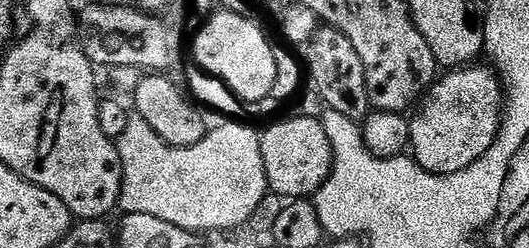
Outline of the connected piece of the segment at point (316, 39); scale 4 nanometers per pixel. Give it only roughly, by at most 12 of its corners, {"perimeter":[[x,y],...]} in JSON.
{"perimeter":[[329,26],[304,46],[308,84],[331,112],[371,111],[364,65]]}

